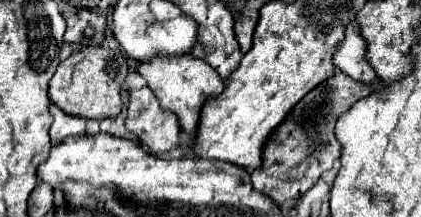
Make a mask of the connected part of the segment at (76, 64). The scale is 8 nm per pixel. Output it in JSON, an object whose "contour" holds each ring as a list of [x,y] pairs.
{"contour":[[[101,45],[85,47],[59,63],[49,81],[49,99],[67,115],[83,119],[107,119],[121,113],[121,87],[127,77],[127,61],[121,49]]]}

